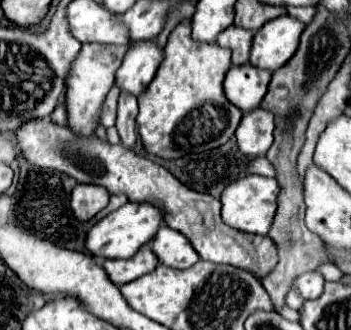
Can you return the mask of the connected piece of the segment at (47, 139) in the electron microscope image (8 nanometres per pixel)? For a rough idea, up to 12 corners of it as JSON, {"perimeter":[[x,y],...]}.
{"perimeter":[[48,117],[16,139],[36,167],[164,211],[200,259],[258,279],[278,263],[270,237],[220,219],[132,149],[78,137]]}

